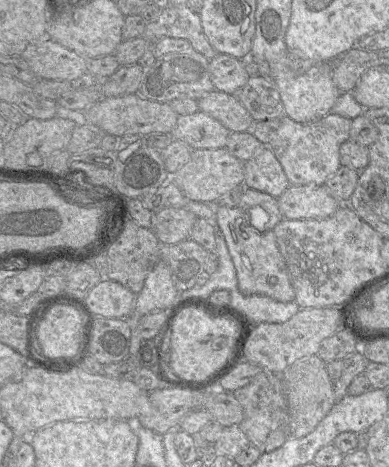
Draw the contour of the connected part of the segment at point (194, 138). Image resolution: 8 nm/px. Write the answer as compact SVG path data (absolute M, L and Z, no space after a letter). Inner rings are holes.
M197 111L179 115L170 132L173 140L180 140L196 149L219 149L226 146L230 131L212 116Z

